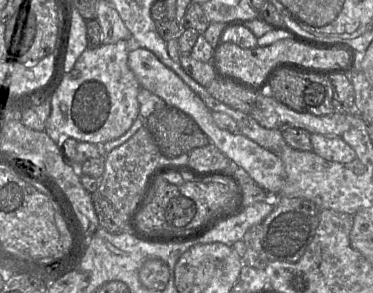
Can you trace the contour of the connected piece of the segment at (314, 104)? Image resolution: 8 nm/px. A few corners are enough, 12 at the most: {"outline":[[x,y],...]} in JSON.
{"outline":[[282,69],[267,92],[289,108],[335,113],[330,77]]}

